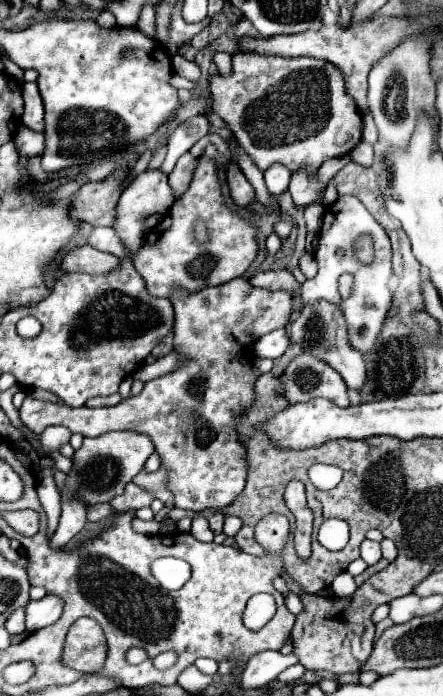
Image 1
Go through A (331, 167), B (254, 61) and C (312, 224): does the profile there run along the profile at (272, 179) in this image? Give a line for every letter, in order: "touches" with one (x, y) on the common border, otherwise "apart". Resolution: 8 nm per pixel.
A: apart
B: touches (281, 164)
C: apart

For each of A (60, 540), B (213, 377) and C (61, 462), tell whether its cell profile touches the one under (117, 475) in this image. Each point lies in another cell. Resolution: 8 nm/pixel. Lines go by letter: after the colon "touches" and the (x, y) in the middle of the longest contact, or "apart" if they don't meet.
A: touches (75, 499)
B: touches (123, 431)
C: touches (71, 466)

